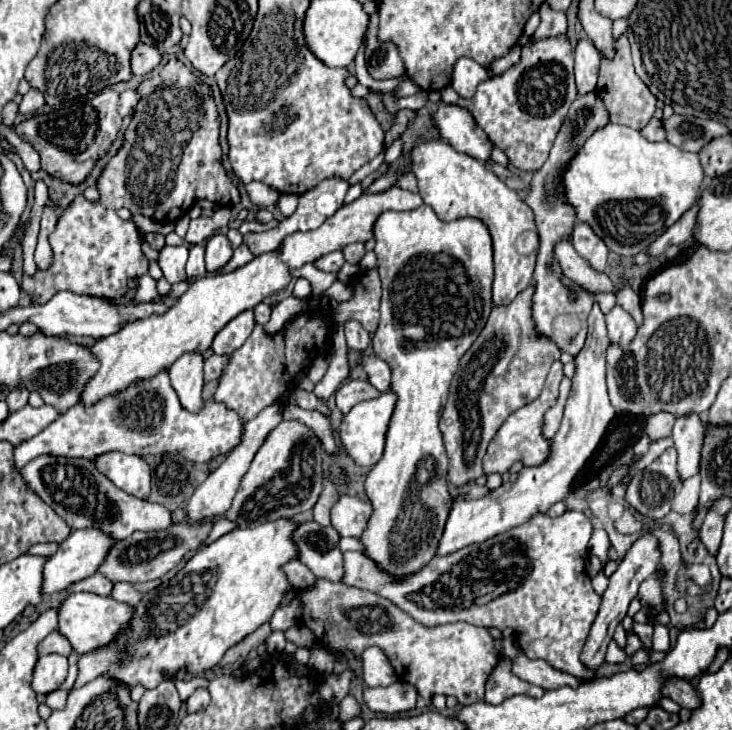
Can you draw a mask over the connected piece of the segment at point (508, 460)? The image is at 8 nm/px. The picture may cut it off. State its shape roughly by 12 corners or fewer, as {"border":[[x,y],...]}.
{"border":[[557,360],[533,402],[515,410],[483,458],[485,474],[551,454],[543,414],[557,402]]}

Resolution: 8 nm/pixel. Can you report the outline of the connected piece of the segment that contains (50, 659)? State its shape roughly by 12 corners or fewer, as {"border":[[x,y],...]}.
{"border":[[47,654],[37,660],[33,690],[49,694],[67,678],[67,658]]}

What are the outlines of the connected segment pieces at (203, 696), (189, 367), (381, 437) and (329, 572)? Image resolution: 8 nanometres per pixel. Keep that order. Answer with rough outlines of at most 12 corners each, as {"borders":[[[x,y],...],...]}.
{"borders":[[[197,690],[187,698],[189,712],[209,704],[209,690]],[[185,352],[171,368],[183,408],[201,404],[203,354]],[[395,392],[359,402],[339,426],[359,466],[381,460]],[[333,526],[295,530],[299,560],[315,576],[341,582],[343,554]]]}

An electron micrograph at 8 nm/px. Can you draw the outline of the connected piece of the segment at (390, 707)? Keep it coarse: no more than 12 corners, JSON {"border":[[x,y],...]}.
{"border":[[397,680],[365,688],[373,712],[399,714],[415,708],[417,692]]}

